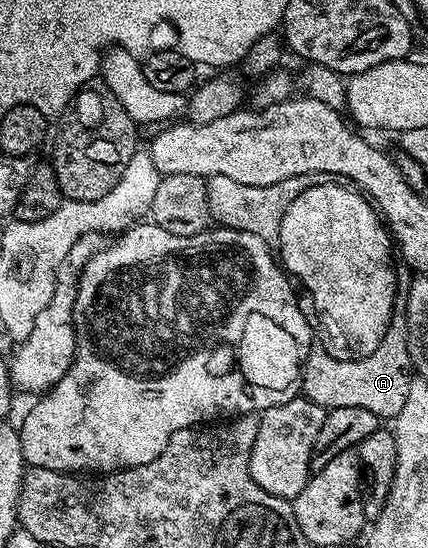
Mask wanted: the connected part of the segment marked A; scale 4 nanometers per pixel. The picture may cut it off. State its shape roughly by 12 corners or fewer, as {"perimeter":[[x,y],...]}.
{"perimeter":[[389,325],[362,360],[310,352],[304,399],[392,418],[407,402],[409,331]]}

